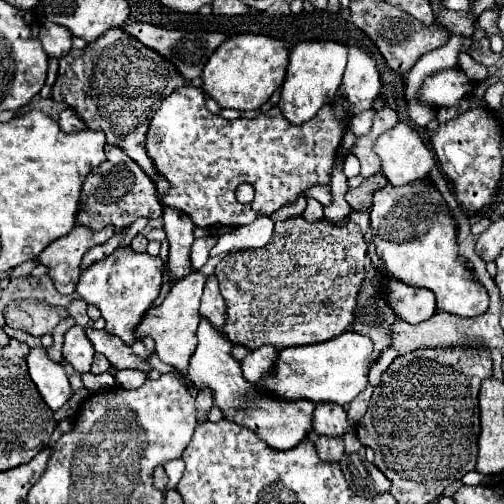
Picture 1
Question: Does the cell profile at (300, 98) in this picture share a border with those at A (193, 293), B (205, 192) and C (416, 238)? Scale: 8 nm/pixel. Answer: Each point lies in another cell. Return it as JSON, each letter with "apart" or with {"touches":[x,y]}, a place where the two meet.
{"A":"apart","B":{"touches":[303,121]},"C":"apart"}

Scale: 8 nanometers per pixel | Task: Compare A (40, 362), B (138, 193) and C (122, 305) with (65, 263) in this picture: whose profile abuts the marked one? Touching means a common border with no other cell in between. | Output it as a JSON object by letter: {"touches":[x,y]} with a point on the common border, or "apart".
{"A":"apart","B":{"touches":[99,229]},"C":{"touches":[77,281]}}

